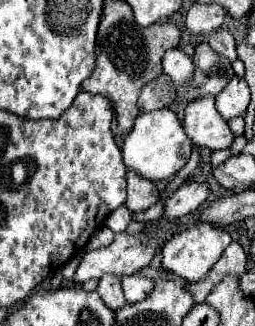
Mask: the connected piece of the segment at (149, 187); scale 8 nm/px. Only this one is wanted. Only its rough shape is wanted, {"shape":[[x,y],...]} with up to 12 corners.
{"shape":[[126,173],[126,205],[144,211],[158,201],[154,181]]}

